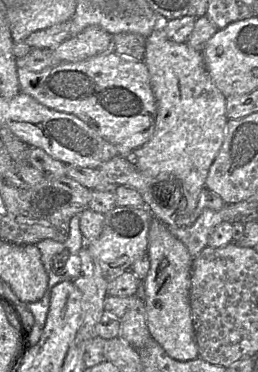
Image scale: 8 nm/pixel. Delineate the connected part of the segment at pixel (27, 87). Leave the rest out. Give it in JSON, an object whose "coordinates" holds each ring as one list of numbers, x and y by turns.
{"coordinates":[[110,50,82,61,64,62,41,71,20,68,18,80,20,92,30,95,50,109,73,114,93,127,105,140,115,146,117,157,128,160,134,150,145,144,151,136,156,115,156,99,148,68,143,61]]}

